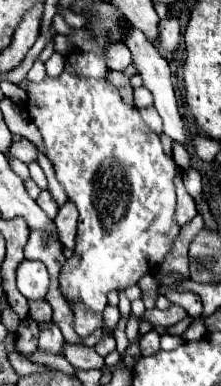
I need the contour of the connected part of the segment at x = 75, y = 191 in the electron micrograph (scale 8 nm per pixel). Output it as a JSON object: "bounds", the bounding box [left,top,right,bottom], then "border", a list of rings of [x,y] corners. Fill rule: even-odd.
{"bounds":[27,49,181,337],"border":[[[77,49],[77,51],[73,51],[69,55],[69,67],[63,71],[61,77],[57,77],[57,79],[45,77],[41,83],[31,83],[29,81],[29,99],[27,99],[27,113],[29,113],[29,117],[33,119],[33,123],[39,127],[39,131],[43,135],[49,161],[53,163],[53,169],[55,169],[55,177],[65,187],[67,197],[73,203],[77,203],[77,209],[79,209],[79,227],[77,227],[77,239],[75,239],[75,249],[73,249],[75,255],[65,261],[65,265],[61,267],[61,273],[59,273],[59,289],[61,289],[61,295],[65,297],[65,301],[69,303],[69,307],[73,311],[73,329],[75,329],[75,333],[79,337],[89,337],[95,329],[103,327],[101,319],[103,319],[103,309],[107,307],[109,291],[123,289],[123,287],[129,287],[129,285],[137,285],[137,281],[143,275],[153,273],[157,269],[157,265],[161,265],[165,261],[165,257],[169,255],[169,251],[173,247],[173,241],[179,237],[179,231],[181,231],[181,225],[175,221],[175,185],[173,185],[175,165],[173,165],[171,157],[165,155],[163,145],[159,141],[159,135],[153,133],[143,123],[137,107],[131,107],[125,101],[121,101],[119,89],[111,87],[105,81],[105,75],[107,75],[107,65],[105,65],[105,59],[101,55],[83,53],[83,51]]]}

